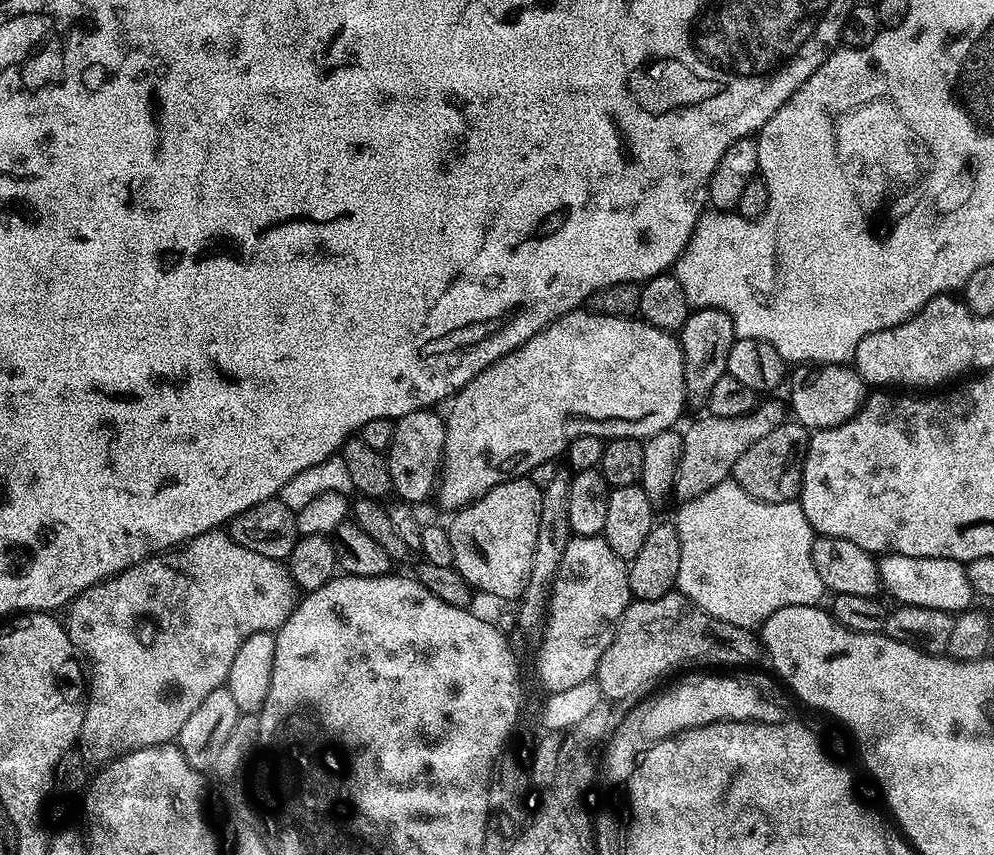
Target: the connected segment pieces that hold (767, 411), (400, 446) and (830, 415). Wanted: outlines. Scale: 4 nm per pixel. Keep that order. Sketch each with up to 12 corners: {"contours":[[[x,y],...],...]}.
{"contours":[[[774,402],[738,418],[711,414],[682,434],[673,488],[693,500],[783,419]],[[400,417],[386,453],[392,492],[420,504],[442,479],[445,417]],[[801,363],[786,380],[795,423],[845,424],[866,399],[848,364]]]}

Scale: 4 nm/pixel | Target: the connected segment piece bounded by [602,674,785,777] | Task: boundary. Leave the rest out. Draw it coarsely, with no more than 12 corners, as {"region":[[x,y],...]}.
{"region":[[704,676],[619,717],[603,767],[613,777],[668,732],[720,720],[780,722],[762,689]]}

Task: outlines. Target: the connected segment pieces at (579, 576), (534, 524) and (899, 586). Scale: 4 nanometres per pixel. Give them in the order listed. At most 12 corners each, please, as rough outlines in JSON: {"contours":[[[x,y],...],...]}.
{"contours":[[[573,535],[536,660],[549,693],[595,677],[633,599],[603,535]],[[494,486],[446,528],[469,588],[519,601],[542,489]],[[881,555],[897,605],[973,607],[968,569],[950,558]]]}

